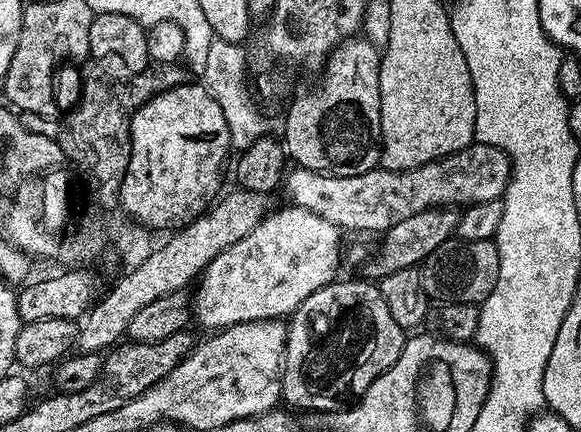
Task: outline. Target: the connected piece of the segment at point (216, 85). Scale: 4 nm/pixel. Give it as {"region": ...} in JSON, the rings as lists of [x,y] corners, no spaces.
{"region":[[[213,37],[210,53],[206,59],[206,72],[202,76],[202,85],[205,90],[211,92],[214,100],[218,100],[218,108],[222,108],[222,116],[226,116],[226,128],[231,149],[236,152],[250,148],[250,144],[254,144],[254,140],[263,138],[266,134],[264,118],[260,115],[259,108],[252,103],[251,96],[248,95],[249,83],[244,83],[244,73],[246,76],[249,70],[250,58],[241,43],[227,42]]]}

